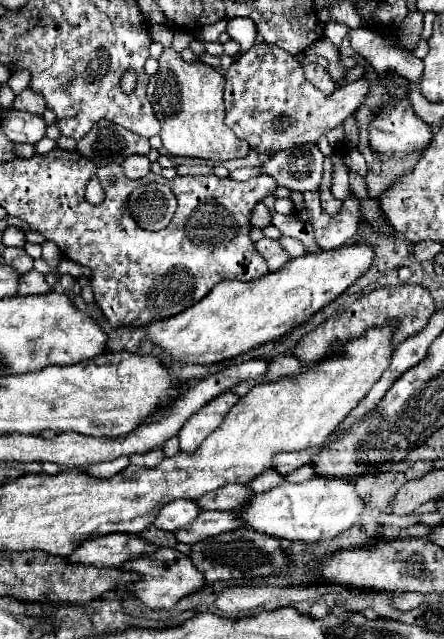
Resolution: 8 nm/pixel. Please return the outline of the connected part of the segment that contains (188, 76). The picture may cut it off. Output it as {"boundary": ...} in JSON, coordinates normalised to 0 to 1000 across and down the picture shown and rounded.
{"boundary":[[[372,77],[358,89],[358,111],[340,121],[331,133],[331,155],[340,158],[354,186],[363,189],[367,230],[385,243],[448,246],[471,252],[511,252],[529,246],[552,246],[561,239],[556,221],[543,221],[507,199],[507,164],[502,164],[507,121],[453,99],[421,99],[394,77]]]}

